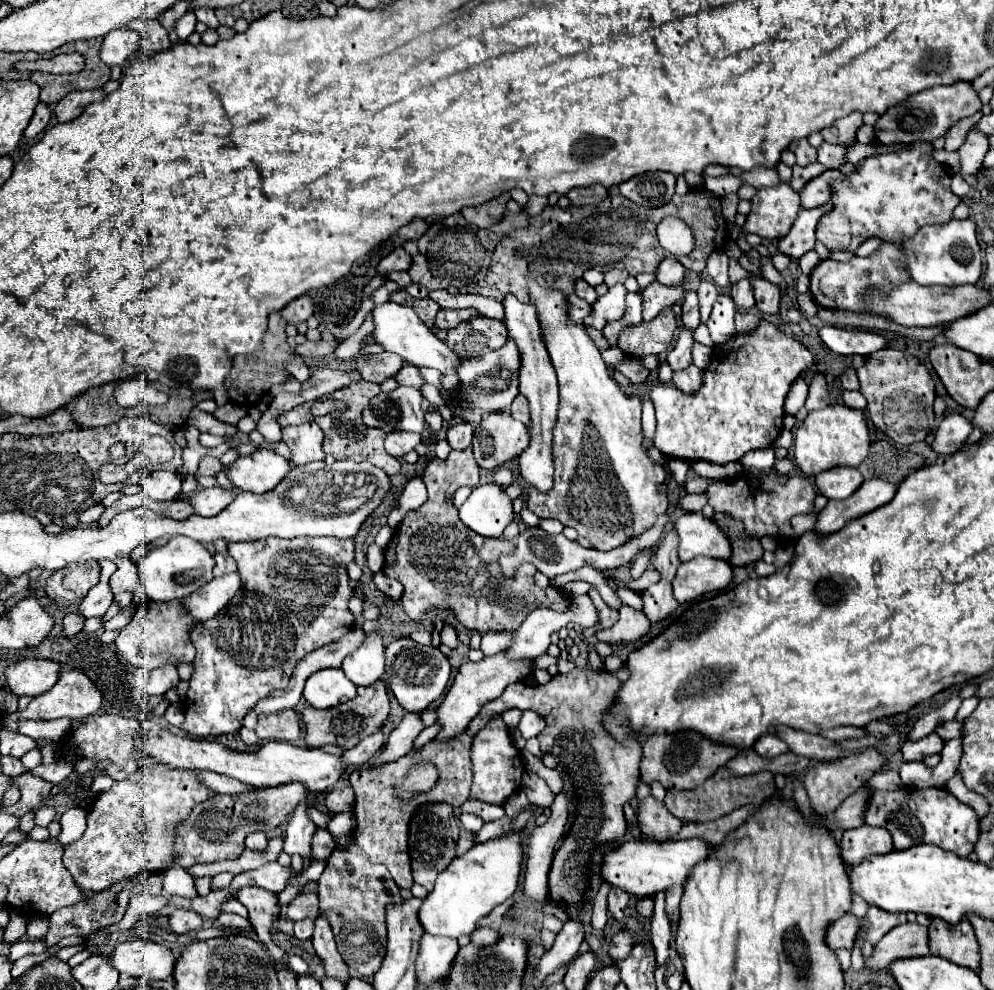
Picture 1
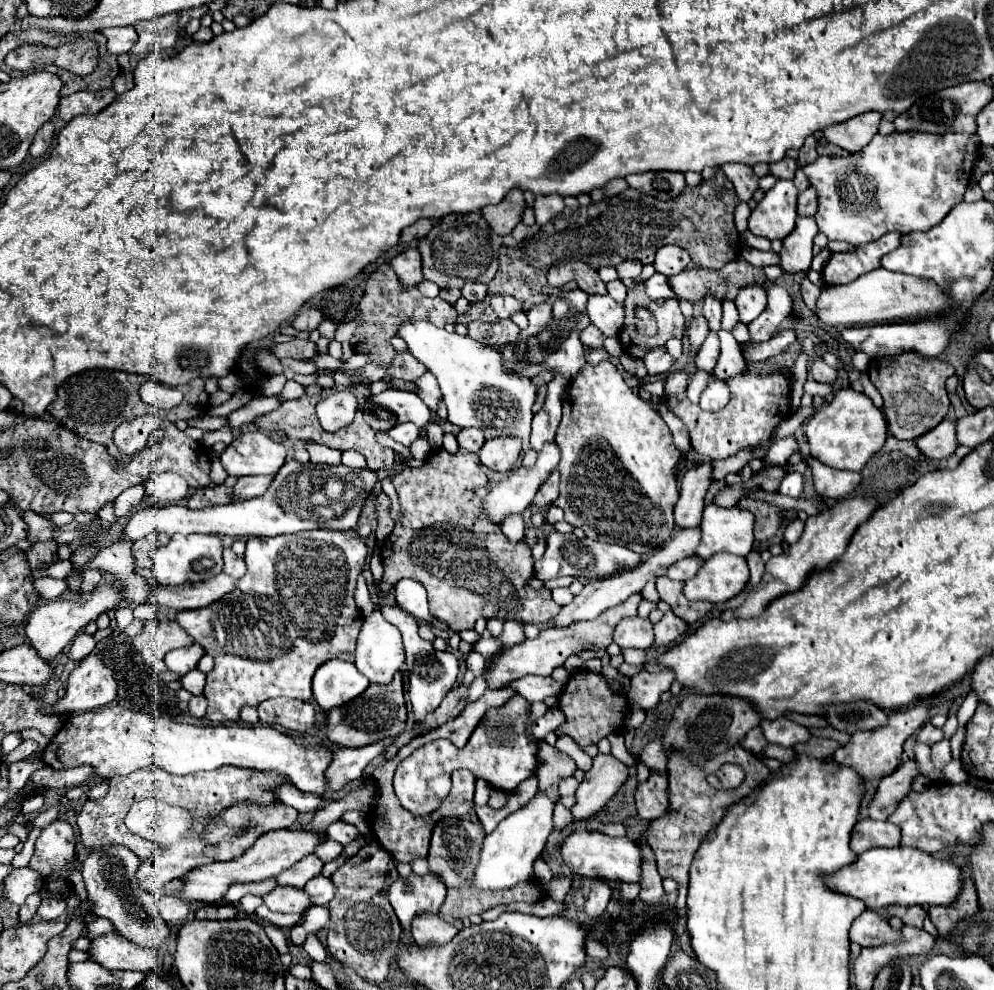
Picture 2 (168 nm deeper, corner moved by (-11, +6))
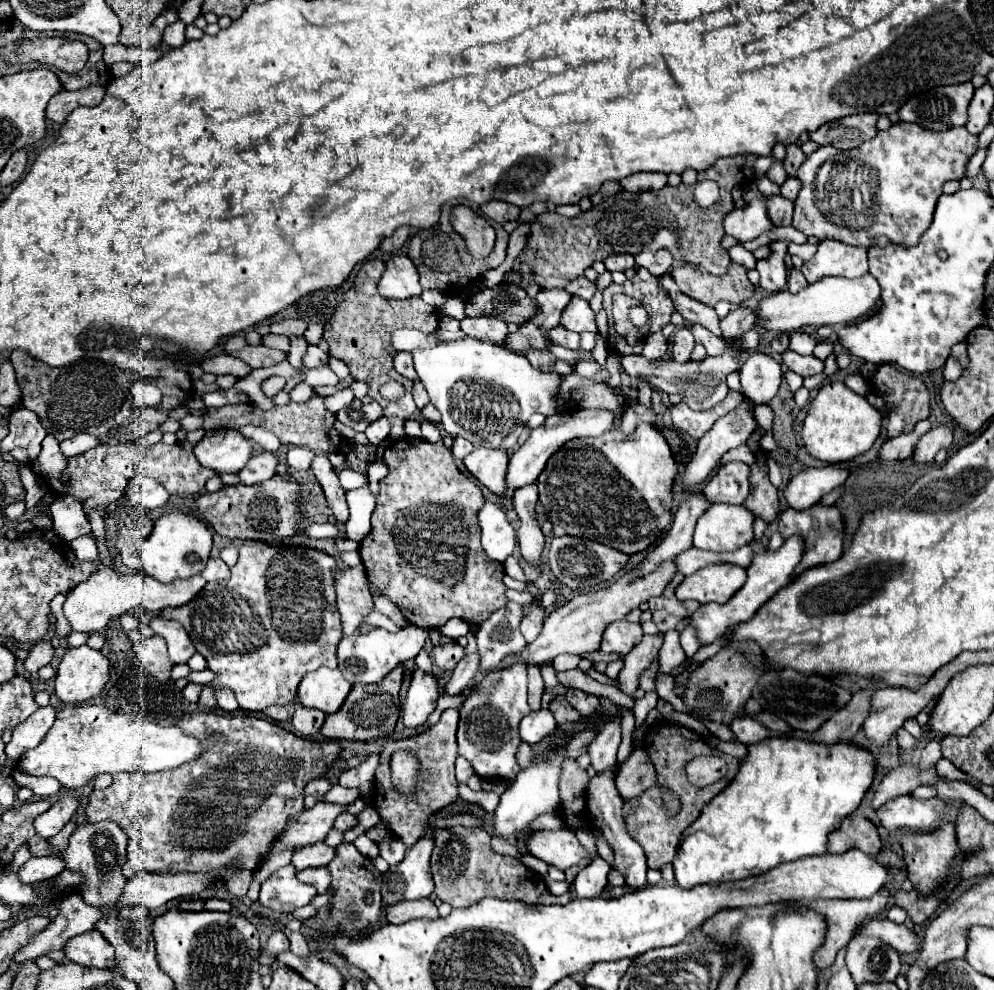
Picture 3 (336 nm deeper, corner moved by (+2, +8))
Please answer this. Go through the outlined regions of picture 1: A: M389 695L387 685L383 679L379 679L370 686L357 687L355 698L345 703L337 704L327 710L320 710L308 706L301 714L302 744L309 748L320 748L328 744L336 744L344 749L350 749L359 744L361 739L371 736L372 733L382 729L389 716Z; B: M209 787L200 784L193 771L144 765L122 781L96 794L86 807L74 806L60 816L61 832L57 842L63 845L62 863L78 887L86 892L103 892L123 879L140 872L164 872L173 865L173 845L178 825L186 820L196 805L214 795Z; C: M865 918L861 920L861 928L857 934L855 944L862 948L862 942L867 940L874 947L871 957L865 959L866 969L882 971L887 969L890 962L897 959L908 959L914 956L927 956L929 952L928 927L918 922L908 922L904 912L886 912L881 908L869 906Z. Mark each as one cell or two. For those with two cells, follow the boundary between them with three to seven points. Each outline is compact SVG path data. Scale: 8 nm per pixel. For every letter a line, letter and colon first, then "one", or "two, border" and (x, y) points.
A: one
B: two, border (86, 807), (86, 826), (81, 836), (72, 843), (67, 843), (63, 846)
C: two, border (906, 921), (894, 926), (873, 946)

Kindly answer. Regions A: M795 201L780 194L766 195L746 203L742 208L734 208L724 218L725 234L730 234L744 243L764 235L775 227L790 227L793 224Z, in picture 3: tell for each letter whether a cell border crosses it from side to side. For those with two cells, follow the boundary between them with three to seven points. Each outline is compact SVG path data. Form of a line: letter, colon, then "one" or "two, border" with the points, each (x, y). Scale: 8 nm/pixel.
A: two, border (768, 197), (766, 200), (767, 215), (775, 226)

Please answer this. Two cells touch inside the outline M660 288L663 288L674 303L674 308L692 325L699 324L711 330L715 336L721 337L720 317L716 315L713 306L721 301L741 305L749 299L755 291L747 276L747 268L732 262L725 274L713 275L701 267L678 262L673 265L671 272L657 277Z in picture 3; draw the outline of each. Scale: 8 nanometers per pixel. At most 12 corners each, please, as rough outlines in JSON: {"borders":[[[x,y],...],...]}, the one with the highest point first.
{"borders":[[[678,262],[669,272],[683,294],[706,306],[741,305],[755,291],[747,268],[725,274]],[[669,273],[657,277],[674,308],[692,325],[721,337],[720,317],[681,292]]]}

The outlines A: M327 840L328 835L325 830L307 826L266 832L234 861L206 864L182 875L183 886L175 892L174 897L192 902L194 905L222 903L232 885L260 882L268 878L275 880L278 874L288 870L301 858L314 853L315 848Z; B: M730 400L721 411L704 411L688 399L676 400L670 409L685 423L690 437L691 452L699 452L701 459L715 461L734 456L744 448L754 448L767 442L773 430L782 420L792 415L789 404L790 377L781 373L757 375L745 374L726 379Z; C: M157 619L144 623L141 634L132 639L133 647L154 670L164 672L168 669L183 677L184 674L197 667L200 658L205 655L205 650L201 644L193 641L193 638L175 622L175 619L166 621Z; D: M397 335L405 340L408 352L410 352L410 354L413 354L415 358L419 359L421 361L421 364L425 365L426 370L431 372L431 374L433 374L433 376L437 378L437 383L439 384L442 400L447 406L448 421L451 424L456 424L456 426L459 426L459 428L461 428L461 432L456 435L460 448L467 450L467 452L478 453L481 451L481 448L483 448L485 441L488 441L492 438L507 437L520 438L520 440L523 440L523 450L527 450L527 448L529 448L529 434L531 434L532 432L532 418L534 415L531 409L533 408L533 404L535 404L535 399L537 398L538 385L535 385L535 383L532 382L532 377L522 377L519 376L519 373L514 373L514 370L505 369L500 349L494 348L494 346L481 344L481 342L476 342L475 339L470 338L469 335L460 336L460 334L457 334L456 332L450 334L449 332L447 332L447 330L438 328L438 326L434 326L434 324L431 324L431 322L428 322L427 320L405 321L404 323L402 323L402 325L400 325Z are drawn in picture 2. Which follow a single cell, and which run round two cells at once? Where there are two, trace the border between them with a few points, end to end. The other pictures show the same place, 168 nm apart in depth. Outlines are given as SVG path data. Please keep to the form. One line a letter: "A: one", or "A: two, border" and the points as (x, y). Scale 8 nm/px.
A: one
B: one
C: two, border (194, 643), (172, 649), (163, 659), (165, 668)
D: two, border (461, 429), (463, 427), (478, 428), (483, 432), (486, 440)

